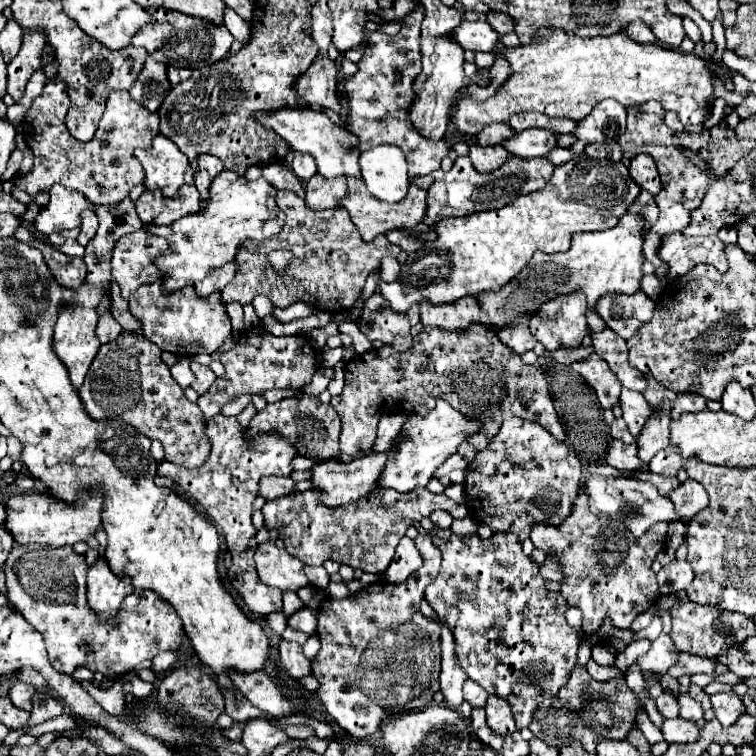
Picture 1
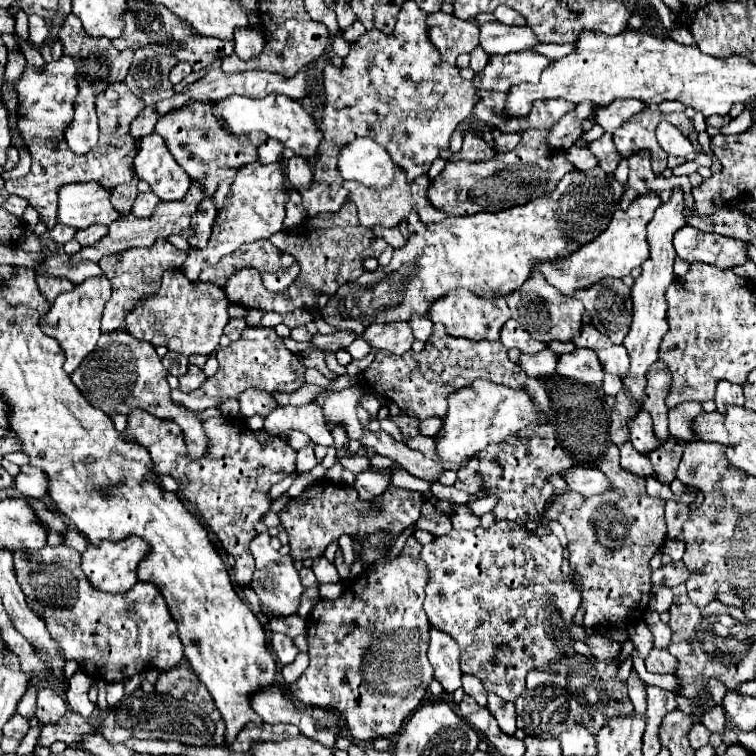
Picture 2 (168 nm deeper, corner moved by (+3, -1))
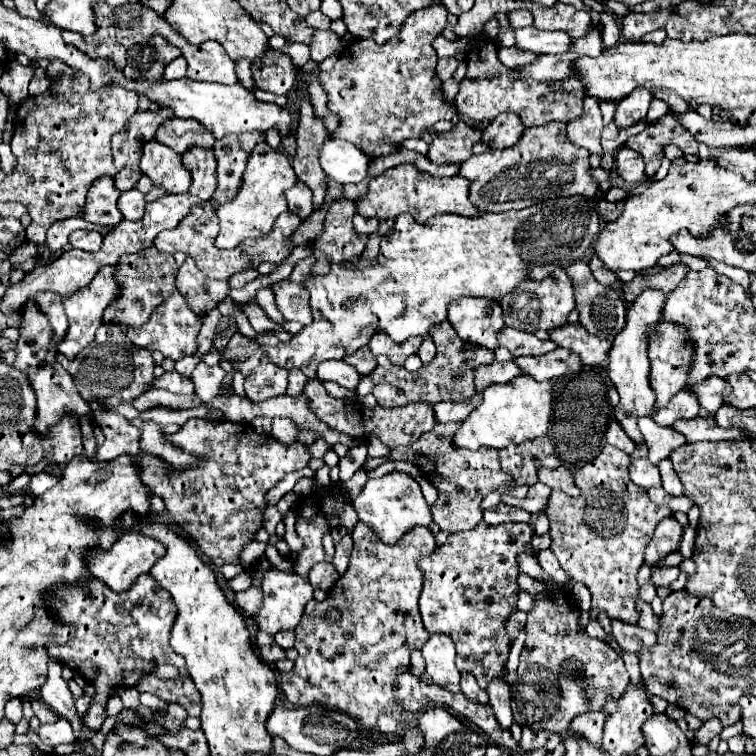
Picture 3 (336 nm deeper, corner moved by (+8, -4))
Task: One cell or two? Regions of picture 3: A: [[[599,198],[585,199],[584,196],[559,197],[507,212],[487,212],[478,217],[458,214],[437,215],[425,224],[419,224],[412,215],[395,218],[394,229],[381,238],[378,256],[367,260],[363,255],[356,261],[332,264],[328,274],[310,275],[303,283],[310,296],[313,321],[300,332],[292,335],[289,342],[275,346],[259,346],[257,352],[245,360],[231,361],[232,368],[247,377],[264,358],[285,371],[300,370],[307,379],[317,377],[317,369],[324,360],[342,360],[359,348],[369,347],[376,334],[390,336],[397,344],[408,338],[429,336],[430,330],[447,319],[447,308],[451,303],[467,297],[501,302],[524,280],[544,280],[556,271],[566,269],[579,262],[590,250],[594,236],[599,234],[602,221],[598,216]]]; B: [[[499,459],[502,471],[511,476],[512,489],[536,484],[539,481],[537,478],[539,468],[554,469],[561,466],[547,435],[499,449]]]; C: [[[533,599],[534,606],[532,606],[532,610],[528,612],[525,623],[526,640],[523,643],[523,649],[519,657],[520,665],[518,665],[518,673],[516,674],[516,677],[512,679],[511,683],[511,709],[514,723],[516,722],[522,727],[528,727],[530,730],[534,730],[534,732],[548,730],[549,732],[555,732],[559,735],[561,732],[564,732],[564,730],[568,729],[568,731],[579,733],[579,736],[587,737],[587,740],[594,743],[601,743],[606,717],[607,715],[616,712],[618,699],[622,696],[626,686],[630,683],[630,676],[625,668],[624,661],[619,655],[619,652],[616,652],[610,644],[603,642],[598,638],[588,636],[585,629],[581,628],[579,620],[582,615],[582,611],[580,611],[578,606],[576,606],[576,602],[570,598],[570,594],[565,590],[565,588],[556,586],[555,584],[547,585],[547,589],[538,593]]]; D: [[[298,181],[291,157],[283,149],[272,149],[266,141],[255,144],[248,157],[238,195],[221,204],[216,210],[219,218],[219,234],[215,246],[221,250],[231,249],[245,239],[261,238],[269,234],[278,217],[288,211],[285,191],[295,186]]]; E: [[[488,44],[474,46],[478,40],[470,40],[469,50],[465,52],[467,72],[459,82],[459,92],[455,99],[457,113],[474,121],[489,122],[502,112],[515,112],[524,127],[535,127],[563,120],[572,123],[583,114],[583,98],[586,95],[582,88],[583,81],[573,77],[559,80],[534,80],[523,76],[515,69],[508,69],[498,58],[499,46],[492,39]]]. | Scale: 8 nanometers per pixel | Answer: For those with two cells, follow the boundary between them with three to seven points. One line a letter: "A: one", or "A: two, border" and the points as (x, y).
A: one
B: one
C: two, border (607, 714), (603, 710), (579, 713), (566, 728)
D: one
E: one

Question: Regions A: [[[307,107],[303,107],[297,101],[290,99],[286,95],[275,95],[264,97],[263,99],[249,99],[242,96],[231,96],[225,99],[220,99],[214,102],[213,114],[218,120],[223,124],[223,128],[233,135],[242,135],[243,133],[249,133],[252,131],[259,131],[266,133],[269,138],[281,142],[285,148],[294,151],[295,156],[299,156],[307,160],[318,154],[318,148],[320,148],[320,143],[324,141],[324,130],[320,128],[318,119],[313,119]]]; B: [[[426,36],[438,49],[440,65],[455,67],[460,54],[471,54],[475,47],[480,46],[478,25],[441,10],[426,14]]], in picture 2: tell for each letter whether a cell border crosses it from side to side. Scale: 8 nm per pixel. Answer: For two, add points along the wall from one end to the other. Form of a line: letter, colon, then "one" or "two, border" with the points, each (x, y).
A: one
B: one

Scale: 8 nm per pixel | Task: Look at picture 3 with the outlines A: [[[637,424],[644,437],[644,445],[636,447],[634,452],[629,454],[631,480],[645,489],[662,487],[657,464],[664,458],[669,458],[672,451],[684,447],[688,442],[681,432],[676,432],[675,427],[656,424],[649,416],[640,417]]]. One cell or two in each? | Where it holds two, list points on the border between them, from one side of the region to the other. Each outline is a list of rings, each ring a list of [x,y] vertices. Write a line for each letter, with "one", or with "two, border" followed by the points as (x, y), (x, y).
A: two, border (644, 444), (647, 448), (647, 457), (656, 465)

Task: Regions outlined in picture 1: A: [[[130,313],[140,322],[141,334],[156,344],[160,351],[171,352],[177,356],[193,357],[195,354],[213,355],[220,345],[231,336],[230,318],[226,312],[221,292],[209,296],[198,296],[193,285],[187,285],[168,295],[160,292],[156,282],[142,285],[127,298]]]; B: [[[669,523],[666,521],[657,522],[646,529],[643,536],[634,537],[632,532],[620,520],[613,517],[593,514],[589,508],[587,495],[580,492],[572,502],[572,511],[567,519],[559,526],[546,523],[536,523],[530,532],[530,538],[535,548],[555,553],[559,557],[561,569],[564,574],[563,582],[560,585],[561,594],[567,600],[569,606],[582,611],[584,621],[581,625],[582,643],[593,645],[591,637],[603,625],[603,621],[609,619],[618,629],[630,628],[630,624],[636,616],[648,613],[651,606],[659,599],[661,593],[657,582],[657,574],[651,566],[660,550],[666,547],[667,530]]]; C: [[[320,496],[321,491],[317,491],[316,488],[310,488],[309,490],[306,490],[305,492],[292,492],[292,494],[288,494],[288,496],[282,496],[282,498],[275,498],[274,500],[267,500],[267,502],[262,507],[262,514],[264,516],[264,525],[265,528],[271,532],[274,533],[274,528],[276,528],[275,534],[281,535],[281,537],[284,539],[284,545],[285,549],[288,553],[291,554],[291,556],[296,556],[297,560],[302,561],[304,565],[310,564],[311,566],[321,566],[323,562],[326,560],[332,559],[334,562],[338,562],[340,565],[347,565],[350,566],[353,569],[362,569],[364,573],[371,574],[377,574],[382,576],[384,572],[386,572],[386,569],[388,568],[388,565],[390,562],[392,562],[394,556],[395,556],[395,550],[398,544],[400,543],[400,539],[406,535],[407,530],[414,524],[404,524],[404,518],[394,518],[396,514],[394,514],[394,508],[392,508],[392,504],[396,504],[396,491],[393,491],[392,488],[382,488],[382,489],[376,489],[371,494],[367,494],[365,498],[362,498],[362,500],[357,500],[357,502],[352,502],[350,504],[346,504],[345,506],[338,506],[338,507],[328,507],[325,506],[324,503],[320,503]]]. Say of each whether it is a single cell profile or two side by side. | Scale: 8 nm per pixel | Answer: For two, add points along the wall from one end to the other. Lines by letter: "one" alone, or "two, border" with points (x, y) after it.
A: one
B: one
C: one

